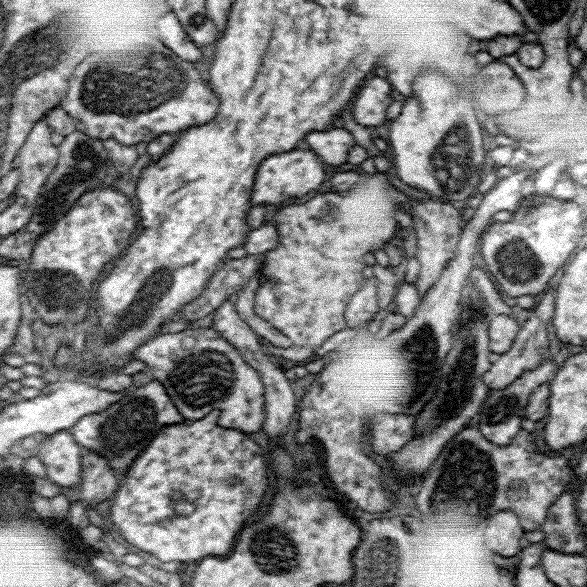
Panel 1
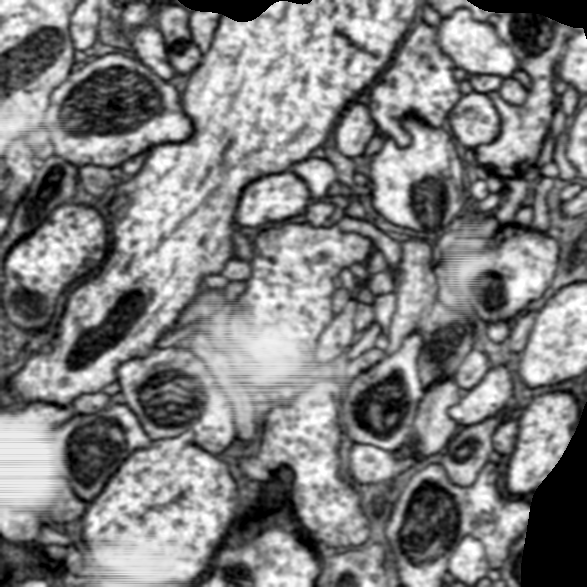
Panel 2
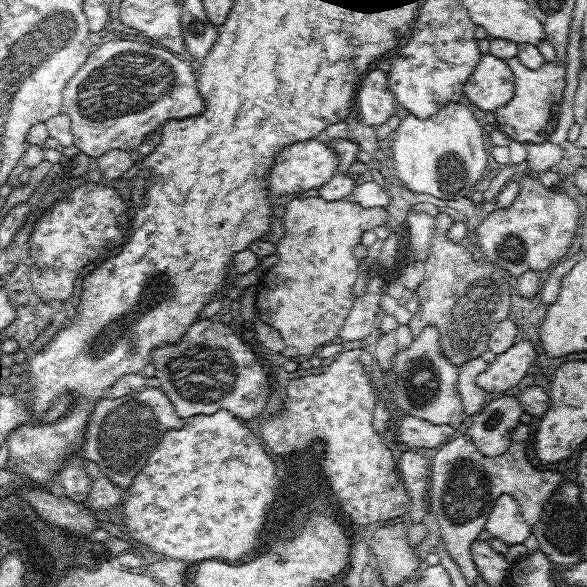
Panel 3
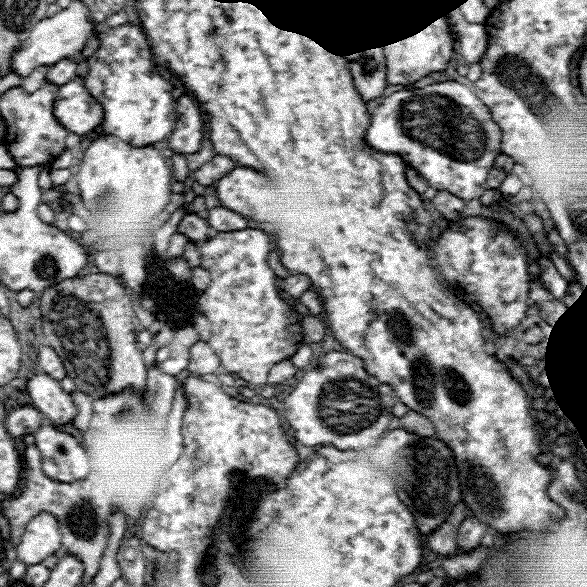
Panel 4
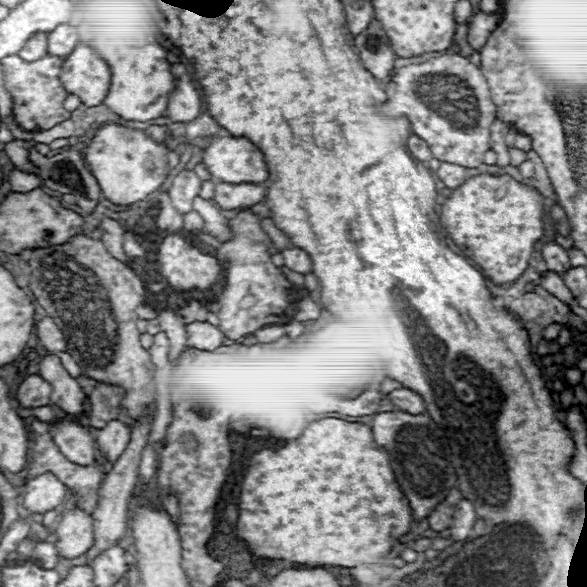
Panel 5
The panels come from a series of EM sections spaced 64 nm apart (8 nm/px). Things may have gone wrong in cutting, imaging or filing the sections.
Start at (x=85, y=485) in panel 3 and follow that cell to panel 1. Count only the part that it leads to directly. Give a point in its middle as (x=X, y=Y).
(x=61, y=454)

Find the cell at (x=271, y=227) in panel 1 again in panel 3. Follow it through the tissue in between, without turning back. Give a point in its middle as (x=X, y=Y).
(x=262, y=248)

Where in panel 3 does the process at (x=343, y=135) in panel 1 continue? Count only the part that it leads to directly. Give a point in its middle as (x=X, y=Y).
(x=347, y=150)

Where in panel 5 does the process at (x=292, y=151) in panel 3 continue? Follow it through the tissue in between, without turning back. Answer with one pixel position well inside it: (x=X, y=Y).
(x=235, y=161)

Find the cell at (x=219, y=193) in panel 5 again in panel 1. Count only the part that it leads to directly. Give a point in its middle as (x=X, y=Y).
(x=342, y=181)

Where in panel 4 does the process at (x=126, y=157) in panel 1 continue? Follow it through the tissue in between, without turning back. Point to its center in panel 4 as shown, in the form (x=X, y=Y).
(x=450, y=207)

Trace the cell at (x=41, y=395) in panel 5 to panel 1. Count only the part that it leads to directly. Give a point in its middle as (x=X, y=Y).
(x=538, y=409)

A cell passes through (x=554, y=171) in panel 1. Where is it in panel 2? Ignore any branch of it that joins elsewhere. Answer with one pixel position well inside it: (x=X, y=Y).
(x=523, y=218)

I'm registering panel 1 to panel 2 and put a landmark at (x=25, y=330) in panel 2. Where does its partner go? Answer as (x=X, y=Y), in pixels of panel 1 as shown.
(x=53, y=313)

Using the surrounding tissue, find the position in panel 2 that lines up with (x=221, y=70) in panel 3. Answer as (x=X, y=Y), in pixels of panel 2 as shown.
(x=203, y=94)

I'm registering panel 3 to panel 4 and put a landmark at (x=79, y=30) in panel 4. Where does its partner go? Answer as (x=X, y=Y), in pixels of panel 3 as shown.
(x=487, y=5)

